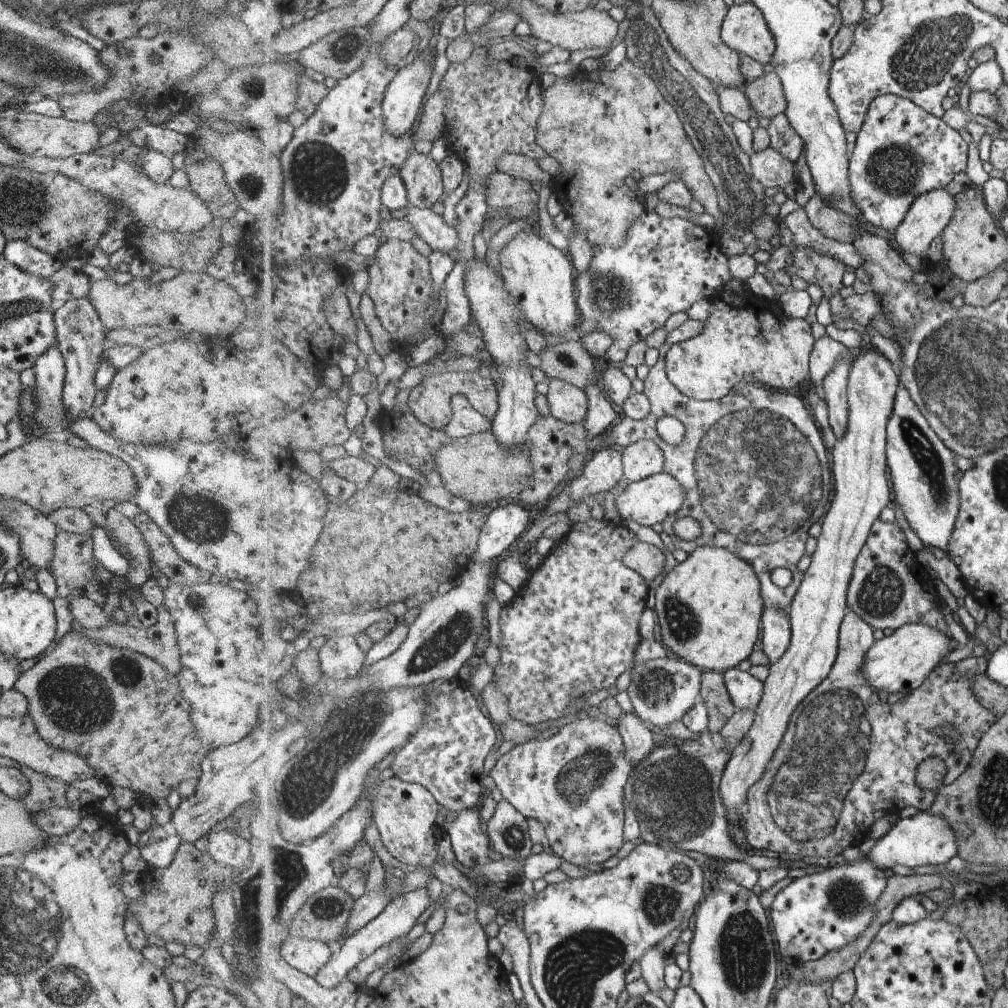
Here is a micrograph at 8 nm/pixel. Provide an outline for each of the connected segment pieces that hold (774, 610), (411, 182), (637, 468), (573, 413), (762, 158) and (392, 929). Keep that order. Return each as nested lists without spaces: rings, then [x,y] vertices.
[[[766,607],[762,616],[762,644],[770,664],[778,661],[790,647],[792,626],[790,613],[779,607]]]
[[[414,152],[406,160],[402,172],[411,205],[429,209],[443,194],[443,174],[431,156]]]
[[[643,439],[622,449],[625,478],[631,483],[662,473],[666,465],[663,449],[654,440]]]
[[[552,378],[550,381],[551,392],[547,401],[551,414],[571,424],[583,423],[590,410],[586,391],[561,379]]]
[[[773,147],[762,151],[751,153],[752,173],[754,177],[765,187],[787,188],[789,184],[798,183],[798,172],[800,164],[785,158],[781,152]]]
[[[426,887],[415,889],[393,898],[386,905],[385,910],[374,918],[364,929],[361,929],[357,934],[350,936],[343,946],[337,947],[332,953],[332,957],[327,962],[326,966],[321,968],[313,979],[318,985],[325,988],[335,988],[341,982],[348,978],[349,971],[359,964],[364,958],[367,958],[371,953],[374,953],[384,944],[389,944],[397,937],[403,937],[407,932],[411,932],[419,920],[419,916],[427,910],[427,906],[431,904],[431,894]]]

